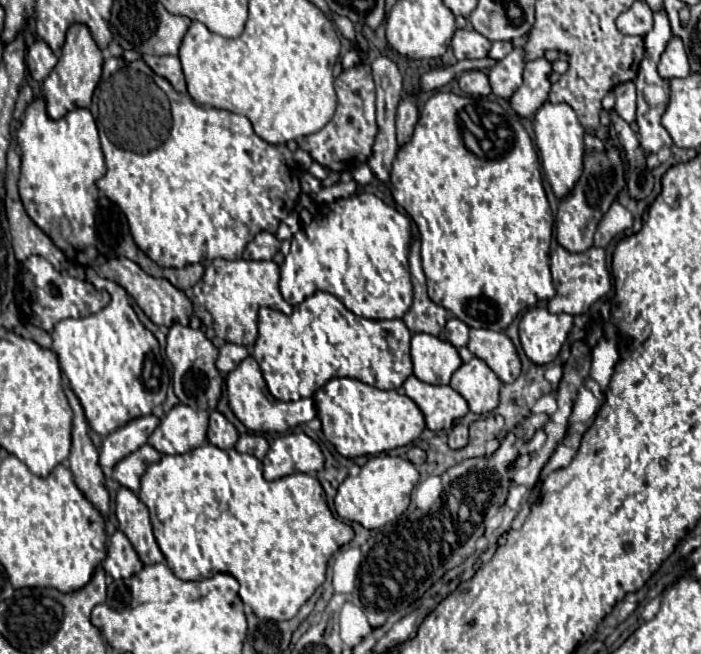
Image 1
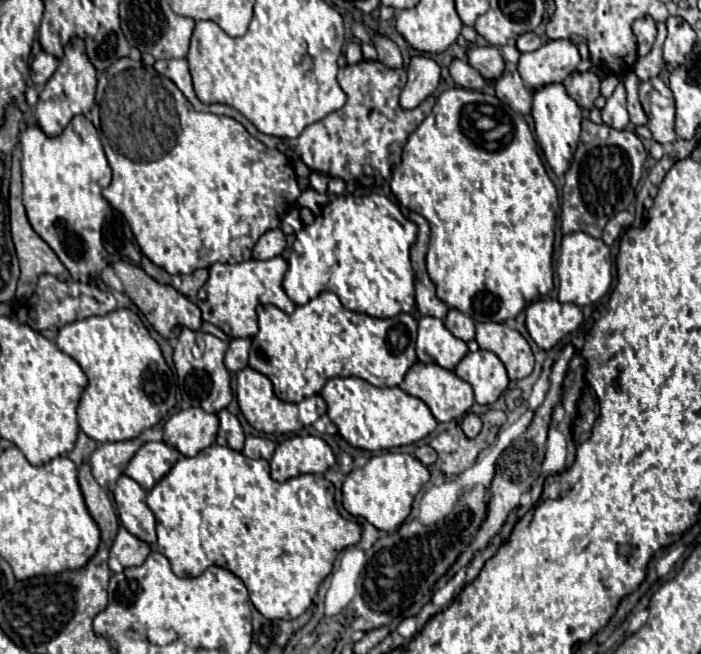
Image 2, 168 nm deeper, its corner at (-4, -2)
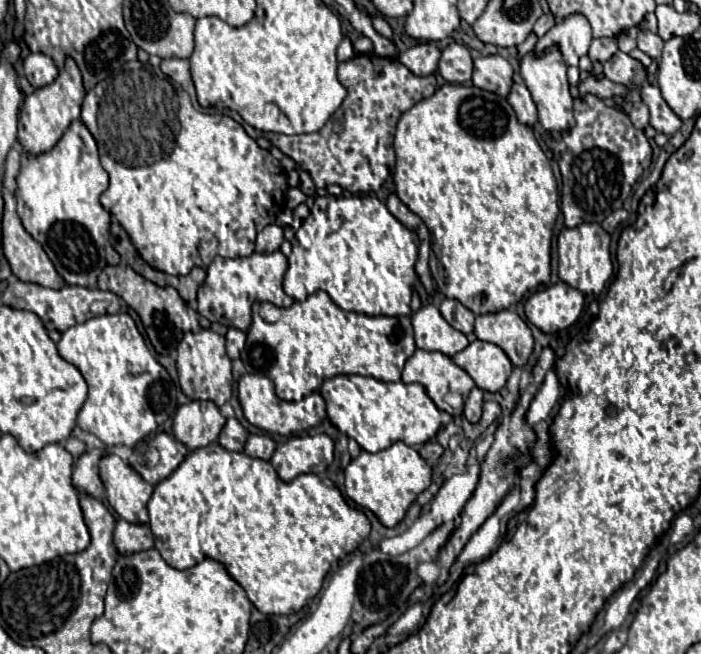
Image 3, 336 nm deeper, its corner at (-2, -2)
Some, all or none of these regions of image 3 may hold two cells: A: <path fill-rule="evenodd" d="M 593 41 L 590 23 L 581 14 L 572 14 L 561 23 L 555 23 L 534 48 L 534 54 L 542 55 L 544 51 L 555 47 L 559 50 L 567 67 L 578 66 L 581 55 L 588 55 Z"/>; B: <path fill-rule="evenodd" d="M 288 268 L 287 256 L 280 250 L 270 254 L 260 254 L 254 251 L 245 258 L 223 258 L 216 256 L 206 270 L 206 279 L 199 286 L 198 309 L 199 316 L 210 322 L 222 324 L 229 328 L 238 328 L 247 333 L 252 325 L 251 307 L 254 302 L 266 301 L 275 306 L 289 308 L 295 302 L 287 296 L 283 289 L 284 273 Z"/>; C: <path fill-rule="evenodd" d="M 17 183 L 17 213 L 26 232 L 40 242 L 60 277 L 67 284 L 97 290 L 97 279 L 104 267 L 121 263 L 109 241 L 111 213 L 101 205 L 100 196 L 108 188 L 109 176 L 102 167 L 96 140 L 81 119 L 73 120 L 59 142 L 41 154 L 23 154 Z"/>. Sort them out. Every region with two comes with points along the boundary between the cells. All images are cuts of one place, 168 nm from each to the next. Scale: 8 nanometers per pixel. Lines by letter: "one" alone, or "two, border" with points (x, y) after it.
A: one
B: one
C: one

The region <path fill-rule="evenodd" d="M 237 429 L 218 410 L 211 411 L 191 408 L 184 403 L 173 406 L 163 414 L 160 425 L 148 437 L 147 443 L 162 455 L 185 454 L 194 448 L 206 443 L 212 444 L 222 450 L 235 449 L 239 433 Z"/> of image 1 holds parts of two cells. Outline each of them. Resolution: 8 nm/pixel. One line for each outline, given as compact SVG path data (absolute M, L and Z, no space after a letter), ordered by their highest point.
M179 403L163 414L147 443L162 455L185 454L206 443L208 426L209 411Z
M218 410L209 411L207 442L222 450L235 449L239 433L237 429Z

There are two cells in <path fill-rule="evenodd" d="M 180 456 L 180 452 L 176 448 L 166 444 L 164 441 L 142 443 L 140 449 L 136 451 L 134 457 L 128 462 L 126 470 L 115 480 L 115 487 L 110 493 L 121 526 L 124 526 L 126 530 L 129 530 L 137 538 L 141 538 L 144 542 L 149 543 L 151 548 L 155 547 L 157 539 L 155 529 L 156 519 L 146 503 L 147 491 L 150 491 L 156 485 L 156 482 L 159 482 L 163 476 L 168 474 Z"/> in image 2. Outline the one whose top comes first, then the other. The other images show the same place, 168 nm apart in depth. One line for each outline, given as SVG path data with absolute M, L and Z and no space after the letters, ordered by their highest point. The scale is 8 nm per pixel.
M164 441L145 442L130 459L123 474L138 482L143 490L150 491L168 474L180 456L176 448Z
M121 474L114 485L110 496L121 526L154 548L157 539L156 519L146 503L147 491L126 474Z

